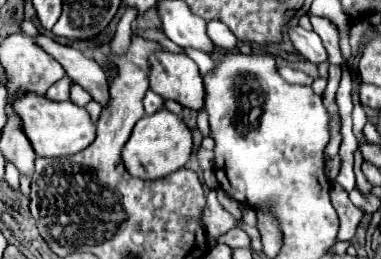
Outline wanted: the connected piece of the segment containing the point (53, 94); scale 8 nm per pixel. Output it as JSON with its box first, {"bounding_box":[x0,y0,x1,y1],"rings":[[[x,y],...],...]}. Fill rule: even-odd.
{"bounding_box":[46,77,72,101],"rings":[[[64,77],[64,79],[56,81],[56,83],[46,91],[46,97],[48,97],[50,101],[66,101],[66,99],[70,99],[70,85],[72,85],[70,77]]]}

